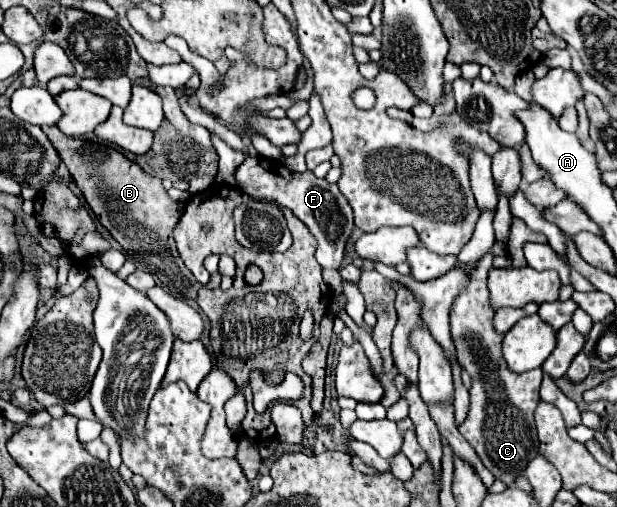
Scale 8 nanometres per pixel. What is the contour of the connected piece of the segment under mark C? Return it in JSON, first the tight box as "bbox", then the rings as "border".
{"bbox":[449,252,541,484],"border":[[[487,252],[477,266],[469,272],[469,284],[457,294],[451,304],[449,324],[451,336],[457,348],[457,360],[463,370],[469,372],[473,386],[471,406],[467,420],[459,426],[463,438],[473,446],[485,468],[493,472],[495,478],[505,484],[513,484],[513,478],[521,474],[531,458],[537,456],[537,430],[533,426],[533,412],[539,400],[541,386],[541,368],[529,370],[525,374],[513,374],[501,354],[503,336],[493,330],[493,308],[489,306],[489,290],[487,290],[487,272],[491,268],[493,254]]]}

